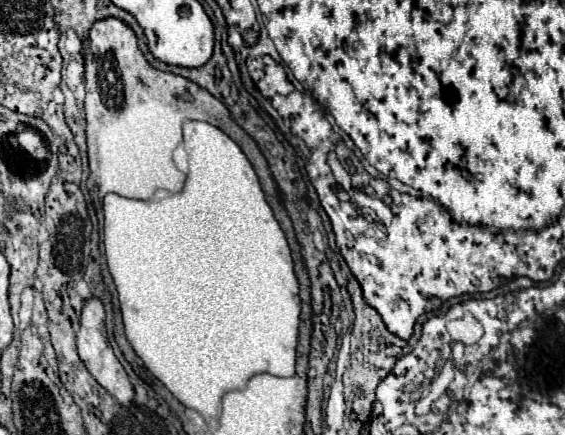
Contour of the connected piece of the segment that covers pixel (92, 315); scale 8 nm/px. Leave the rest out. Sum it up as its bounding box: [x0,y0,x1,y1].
[76,298,134,406]

